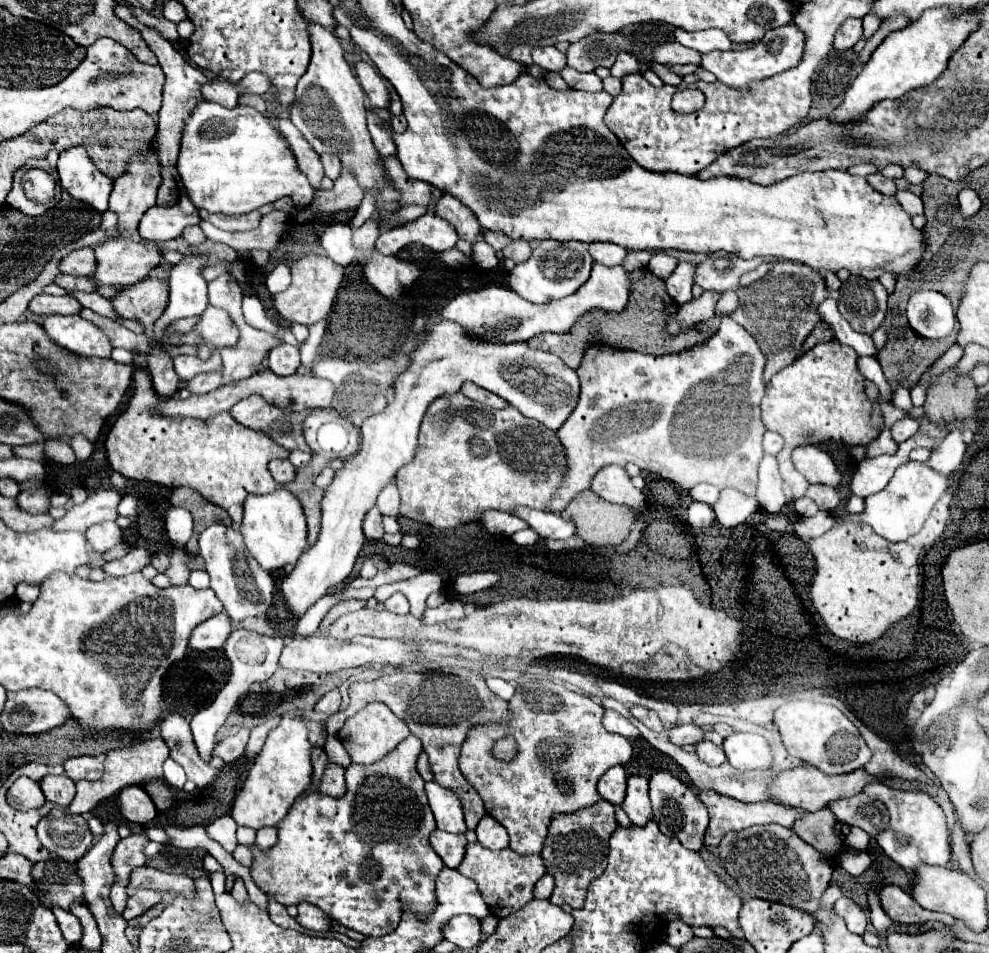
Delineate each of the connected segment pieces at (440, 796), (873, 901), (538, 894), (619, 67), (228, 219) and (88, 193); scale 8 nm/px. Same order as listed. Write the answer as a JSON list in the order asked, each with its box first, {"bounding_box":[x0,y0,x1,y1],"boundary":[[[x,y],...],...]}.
[{"bounding_box":[426,781,466,833],"boundary":[[[428,781],[426,795],[430,801],[430,809],[436,817],[438,829],[448,831],[448,833],[464,833],[466,831],[462,803],[460,803],[460,797],[452,789],[444,789],[436,781]]]},{"bounding_box":[868,889,894,935],"boundary":[[[874,889],[868,893],[868,899],[870,899],[870,919],[872,919],[874,929],[876,929],[878,933],[882,933],[882,935],[884,935],[884,933],[890,933],[894,921],[892,921],[892,919],[884,913],[884,909],[880,907],[880,901],[878,901],[878,895],[876,895]]]},{"bounding_box":[534,873,554,899],"boundary":[[[546,873],[546,875],[536,883],[536,887],[534,887],[534,897],[536,897],[536,899],[548,899],[548,897],[552,895],[552,891],[554,891],[554,877]]]},{"bounding_box":[610,51,639,78],"boundary":[[[624,51],[618,53],[614,65],[610,68],[610,73],[614,77],[621,78],[630,73],[639,72],[639,62],[637,59]]]},{"bounding_box":[200,209,262,231],"boundary":[[[202,209],[200,217],[206,221],[212,221],[214,227],[226,227],[228,231],[252,231],[258,227],[262,213],[252,211],[246,215],[222,215],[222,213],[208,213]]]},{"bounding_box":[58,147,112,213],"boundary":[[[82,147],[60,153],[58,179],[62,189],[74,199],[90,205],[94,211],[104,213],[108,209],[108,197],[112,191],[112,179],[100,175]]]}]

